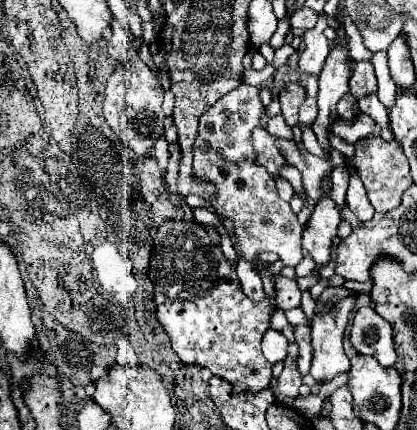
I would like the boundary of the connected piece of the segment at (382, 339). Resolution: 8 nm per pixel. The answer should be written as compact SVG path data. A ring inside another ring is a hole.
M361 307L355 313L351 323L351 343L359 353L375 357L383 367L391 367L397 359L393 329L373 311L373 307Z

